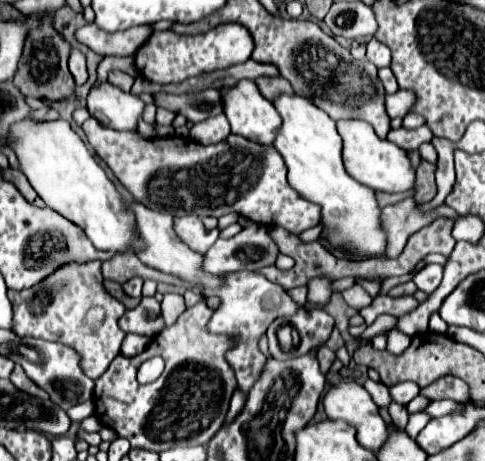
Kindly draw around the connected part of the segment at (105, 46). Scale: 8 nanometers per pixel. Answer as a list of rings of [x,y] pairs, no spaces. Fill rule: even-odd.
[[[86,24],[76,30],[76,40],[102,56],[134,56],[136,50],[152,34],[150,26],[136,26],[124,32],[100,32],[96,24]]]

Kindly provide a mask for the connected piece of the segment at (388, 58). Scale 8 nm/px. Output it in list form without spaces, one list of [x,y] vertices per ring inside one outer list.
[[[372,38],[370,42],[368,42],[368,60],[372,62],[372,64],[376,64],[378,68],[382,68],[382,66],[390,66],[390,62],[392,62],[392,54],[390,54],[390,48],[386,46],[386,44],[382,44],[380,40],[376,40],[376,38]]]

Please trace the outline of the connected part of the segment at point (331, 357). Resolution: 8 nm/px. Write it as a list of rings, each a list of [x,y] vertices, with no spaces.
[[[322,346],[322,348],[320,348],[320,368],[322,368],[324,374],[328,372],[328,368],[332,366],[334,360],[336,360],[336,352],[330,350],[328,346]]]

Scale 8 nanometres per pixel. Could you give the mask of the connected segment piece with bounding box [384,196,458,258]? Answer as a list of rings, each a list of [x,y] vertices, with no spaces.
[[[412,196],[386,206],[384,208],[384,228],[388,228],[388,252],[392,252],[392,258],[396,258],[404,250],[406,240],[414,232],[432,224],[438,218],[450,218],[456,222],[458,214],[446,204],[424,212],[420,210],[420,206],[416,204]]]

